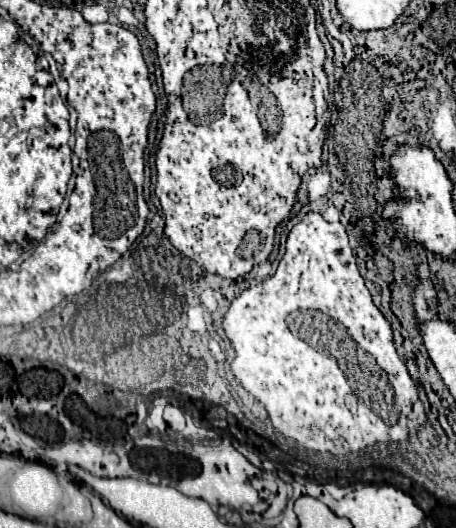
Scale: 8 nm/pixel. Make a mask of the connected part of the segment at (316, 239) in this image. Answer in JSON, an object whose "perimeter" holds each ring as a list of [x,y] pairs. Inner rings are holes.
{"perimeter":[[[318,212],[314,214],[306,214],[306,218],[296,224],[292,228],[292,232],[288,234],[288,242],[286,242],[286,254],[278,264],[278,270],[272,278],[264,280],[258,286],[250,286],[248,290],[244,290],[230,306],[228,314],[224,316],[224,330],[226,336],[230,338],[234,350],[236,350],[236,358],[232,362],[232,372],[236,376],[236,380],[258,400],[264,404],[264,408],[268,410],[268,416],[274,424],[274,428],[278,432],[282,432],[286,438],[296,440],[298,444],[302,444],[308,450],[316,450],[316,452],[332,452],[332,454],[348,454],[348,452],[356,452],[360,448],[366,448],[374,442],[400,442],[408,438],[408,430],[410,428],[418,428],[420,424],[426,422],[426,414],[422,408],[422,402],[418,398],[418,390],[414,380],[410,378],[404,362],[398,358],[394,342],[392,342],[392,330],[388,320],[382,316],[382,312],[374,306],[372,296],[368,292],[368,288],[364,286],[362,276],[358,274],[356,268],[356,260],[352,254],[352,248],[348,244],[348,236],[346,230],[340,222],[336,224],[328,224]]]}

